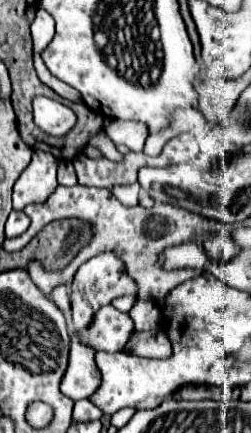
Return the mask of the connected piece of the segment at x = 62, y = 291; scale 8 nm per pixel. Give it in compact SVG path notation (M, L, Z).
M58 285L58 289L52 289L52 297L50 297L64 315L70 315L70 297L68 297L68 287L66 285Z

